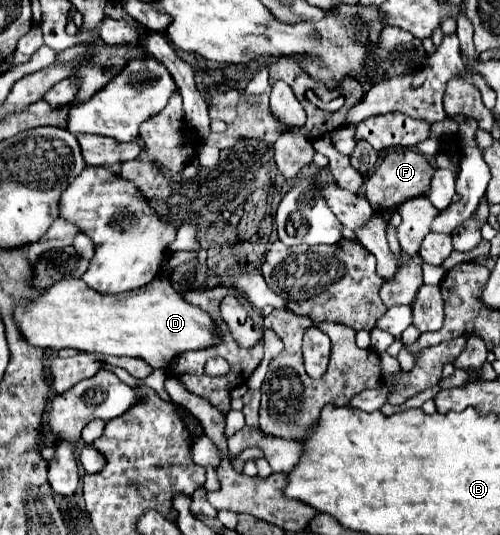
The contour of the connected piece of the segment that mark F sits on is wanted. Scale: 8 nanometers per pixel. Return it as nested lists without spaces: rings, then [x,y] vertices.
[[[411,149],[391,151],[391,153],[385,155],[383,163],[373,173],[373,177],[369,177],[365,181],[365,193],[367,193],[367,199],[369,199],[371,207],[375,209],[375,213],[395,211],[405,201],[409,201],[413,197],[419,197],[419,195],[427,195],[431,175],[433,175],[433,167],[429,165],[429,161],[421,153],[411,151]]]

